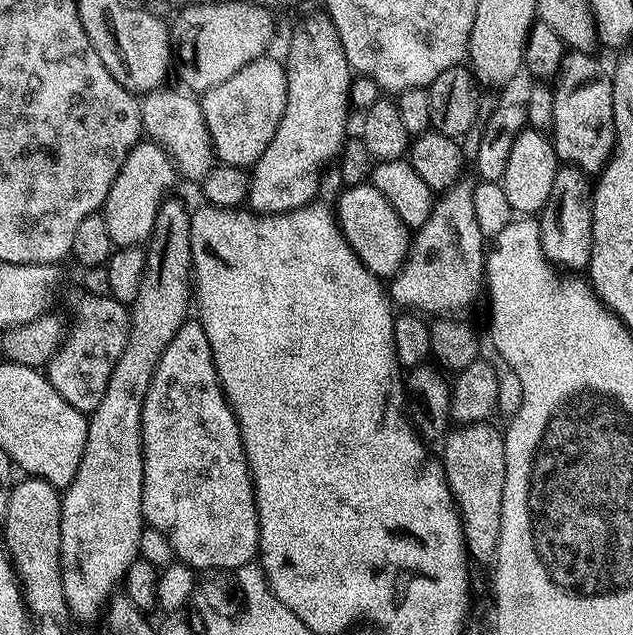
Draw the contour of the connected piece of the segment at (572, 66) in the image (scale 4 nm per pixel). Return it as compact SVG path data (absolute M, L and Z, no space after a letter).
M565 51L560 74L554 84L554 122L550 139L556 147L556 155L565 165L580 168L589 174L604 171L608 159L612 157L616 147L616 131L614 130L614 94L609 69L603 68L591 52Z

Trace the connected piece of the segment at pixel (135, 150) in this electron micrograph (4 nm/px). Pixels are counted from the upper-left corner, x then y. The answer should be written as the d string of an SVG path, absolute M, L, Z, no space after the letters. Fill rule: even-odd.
M141 142L133 146L126 162L122 162L122 170L118 178L114 178L114 186L110 186L110 194L106 194L106 202L102 209L106 231L110 234L116 248L135 248L147 241L148 235L152 233L159 205L171 193L168 191L172 188L172 180L168 175L173 175L173 172L172 161L165 157L164 152L156 144Z

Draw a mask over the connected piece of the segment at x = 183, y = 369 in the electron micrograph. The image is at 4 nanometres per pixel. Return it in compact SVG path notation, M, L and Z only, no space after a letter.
M199 319L185 320L178 334L170 338L170 346L166 346L146 390L140 437L144 447L144 523L166 534L175 559L192 570L235 570L253 563L258 556L260 527L256 521L252 477L248 475L248 459L244 456L244 443L236 427L236 418L220 389L206 330L202 330Z

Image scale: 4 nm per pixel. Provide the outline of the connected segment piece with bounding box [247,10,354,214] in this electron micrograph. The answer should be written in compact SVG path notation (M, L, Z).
M319 11L302 17L288 40L286 110L282 114L282 122L278 122L278 130L274 130L274 138L270 138L270 146L266 146L262 158L258 158L258 162L250 169L247 203L254 212L261 214L289 212L312 204L315 201L316 191L320 188L320 171L331 160L333 163L339 157L340 149L343 148L344 141L349 135L348 112L350 113L352 102L354 73L342 50L342 42L338 38L334 22L327 11Z

